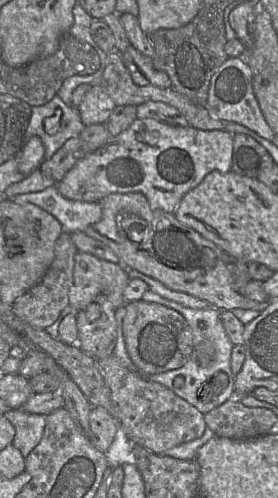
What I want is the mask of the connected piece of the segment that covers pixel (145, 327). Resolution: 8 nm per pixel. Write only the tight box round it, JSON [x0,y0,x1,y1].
[123,300,193,374]

